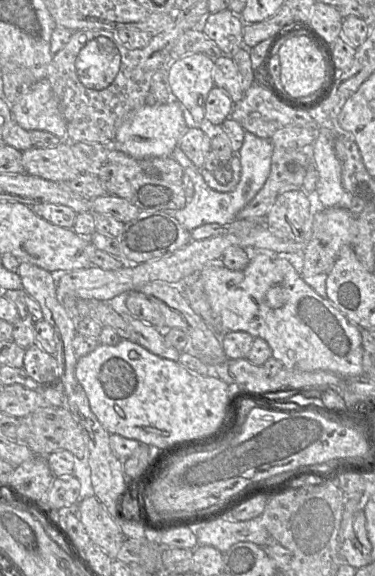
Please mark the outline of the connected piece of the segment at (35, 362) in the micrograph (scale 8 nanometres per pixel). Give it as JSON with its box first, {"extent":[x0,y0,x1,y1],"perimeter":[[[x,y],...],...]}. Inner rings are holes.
{"extent":[23,343,61,386],"perimeter":[[[34,343],[25,350],[23,369],[41,386],[61,382],[61,370],[54,355]]]}

